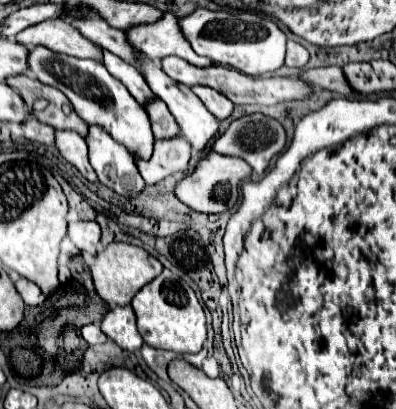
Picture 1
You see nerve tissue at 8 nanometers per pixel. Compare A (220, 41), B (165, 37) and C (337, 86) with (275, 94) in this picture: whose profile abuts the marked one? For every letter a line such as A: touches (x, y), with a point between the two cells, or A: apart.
A: touches (243, 72)
B: touches (185, 60)
C: touches (307, 83)

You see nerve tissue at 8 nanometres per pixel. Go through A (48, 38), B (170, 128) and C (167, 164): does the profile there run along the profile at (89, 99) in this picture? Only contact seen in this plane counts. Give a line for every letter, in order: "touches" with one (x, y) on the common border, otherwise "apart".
A: touches (65, 54)
B: touches (149, 121)
C: touches (151, 153)

